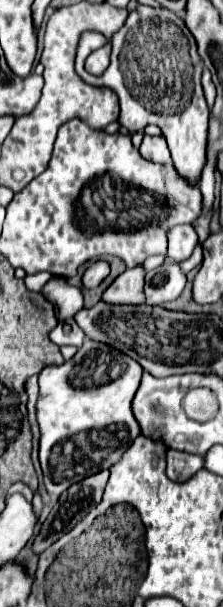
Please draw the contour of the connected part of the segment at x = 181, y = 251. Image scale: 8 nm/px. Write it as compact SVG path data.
M178 225L174 231L170 231L170 243L168 243L168 257L174 261L186 261L194 247L198 245L198 233L192 225Z

